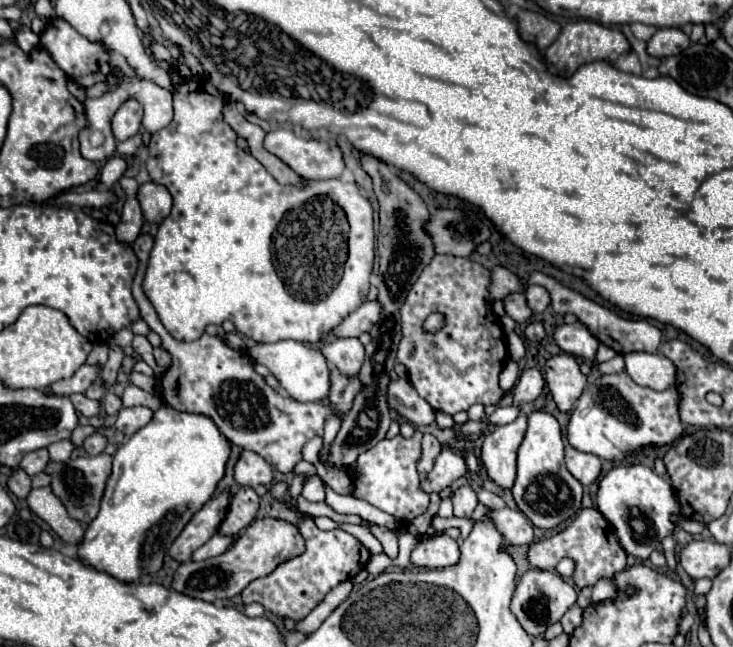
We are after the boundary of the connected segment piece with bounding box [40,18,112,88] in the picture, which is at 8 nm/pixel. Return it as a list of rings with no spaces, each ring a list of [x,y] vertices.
[[[54,18],[48,22],[46,30],[40,34],[40,46],[48,50],[48,54],[64,70],[64,74],[82,88],[94,86],[96,82],[106,82],[112,72],[108,48],[100,42],[90,42],[86,36],[80,36],[80,32],[76,32],[64,18]]]

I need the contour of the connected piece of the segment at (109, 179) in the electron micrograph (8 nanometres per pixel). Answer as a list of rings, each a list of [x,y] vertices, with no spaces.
[[[112,156],[112,158],[106,162],[106,166],[102,168],[102,174],[100,174],[100,182],[102,182],[102,186],[110,188],[114,182],[118,182],[118,180],[122,178],[122,174],[126,172],[126,168],[128,168],[128,164],[126,164],[124,158],[120,158],[120,156]]]

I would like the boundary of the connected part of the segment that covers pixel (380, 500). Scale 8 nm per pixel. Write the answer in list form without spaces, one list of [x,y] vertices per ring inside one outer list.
[[[416,430],[416,434],[410,440],[402,436],[396,436],[392,440],[380,440],[376,448],[358,456],[358,462],[354,468],[354,474],[358,474],[354,482],[354,496],[396,516],[402,524],[426,512],[430,498],[420,490],[420,478],[416,472],[416,462],[420,460],[420,454],[422,454],[420,442],[422,442],[422,432]]]

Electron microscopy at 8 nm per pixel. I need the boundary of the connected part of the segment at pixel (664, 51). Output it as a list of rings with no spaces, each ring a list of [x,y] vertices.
[[[660,28],[650,40],[646,52],[654,58],[676,56],[676,52],[684,52],[688,48],[690,38],[680,28]]]

